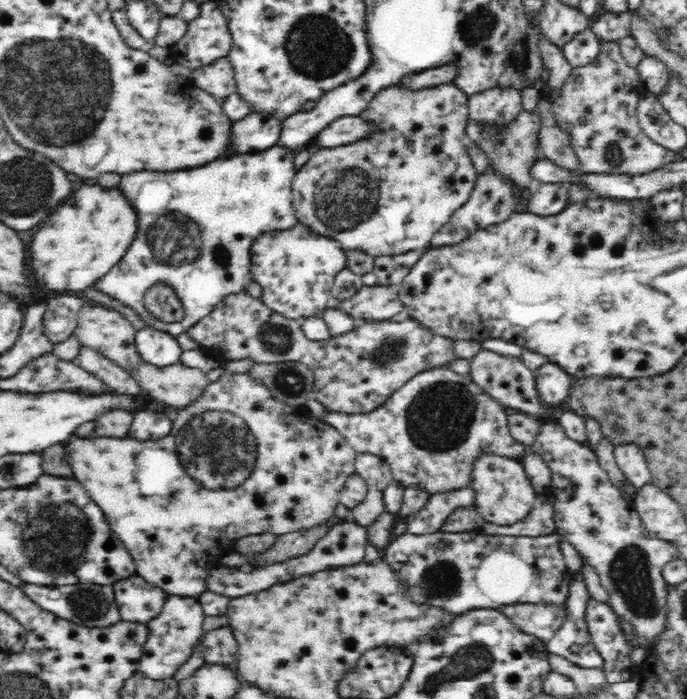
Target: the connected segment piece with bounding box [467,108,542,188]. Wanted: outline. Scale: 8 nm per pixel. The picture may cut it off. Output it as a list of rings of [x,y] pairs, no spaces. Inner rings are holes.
[[[523,108],[515,122],[512,122],[504,133],[496,133],[496,129],[482,129],[472,120],[468,120],[467,133],[470,141],[477,142],[485,151],[488,160],[494,163],[498,173],[502,173],[504,177],[508,177],[518,185],[531,188],[538,184],[538,179],[532,175],[530,168],[542,157],[539,144],[540,128],[542,128],[542,115],[538,108],[531,111]]]

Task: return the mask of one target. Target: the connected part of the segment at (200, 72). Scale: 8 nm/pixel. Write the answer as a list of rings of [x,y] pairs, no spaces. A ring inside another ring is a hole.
[[[227,57],[219,58],[208,66],[192,69],[189,82],[221,100],[236,93],[234,70]]]

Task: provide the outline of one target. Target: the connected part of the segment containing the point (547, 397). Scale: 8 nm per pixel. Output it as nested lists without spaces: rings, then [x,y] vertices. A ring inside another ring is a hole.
[[[548,362],[534,371],[534,377],[541,400],[555,409],[570,394],[575,379],[560,365]]]

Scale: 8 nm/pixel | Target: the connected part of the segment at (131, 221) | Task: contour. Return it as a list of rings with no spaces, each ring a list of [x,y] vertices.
[[[82,186],[71,196],[62,202],[59,207],[36,228],[36,234],[32,236],[30,244],[30,270],[32,270],[32,280],[38,290],[54,290],[54,292],[76,292],[84,291],[96,283],[98,278],[102,278],[122,256],[124,250],[134,238],[136,232],[136,214],[124,196],[120,194],[118,188],[114,190],[104,190],[102,186]]]

